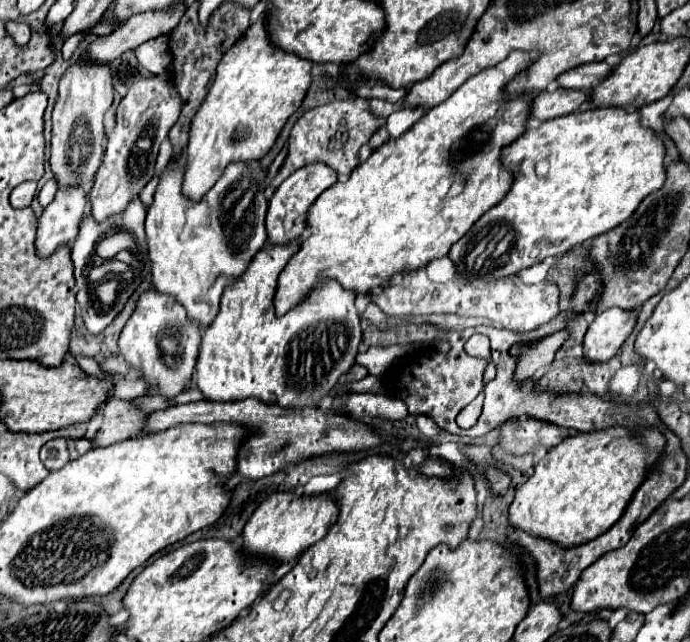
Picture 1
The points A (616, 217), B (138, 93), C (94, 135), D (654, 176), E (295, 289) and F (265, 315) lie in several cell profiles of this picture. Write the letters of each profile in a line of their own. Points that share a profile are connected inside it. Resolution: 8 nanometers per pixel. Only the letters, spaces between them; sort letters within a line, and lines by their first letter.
A D
B
C
E
F

